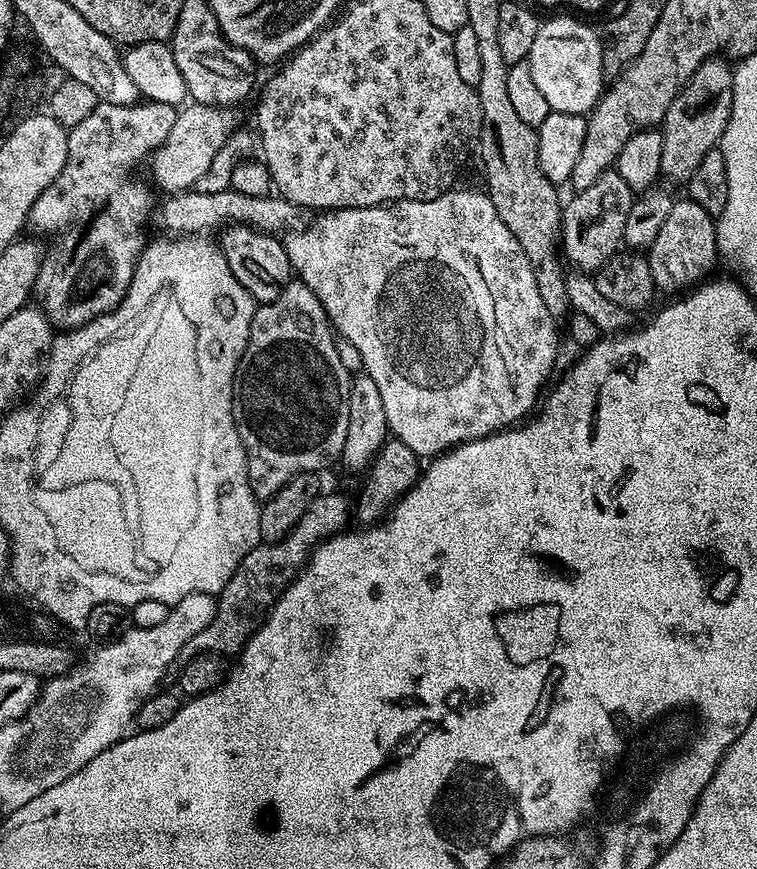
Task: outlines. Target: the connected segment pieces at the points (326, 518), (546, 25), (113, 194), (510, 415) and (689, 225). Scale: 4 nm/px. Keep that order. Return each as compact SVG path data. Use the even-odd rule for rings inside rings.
M325 491L318 498L314 498L314 502L310 502L310 510L305 514L303 523L296 524L294 530L290 530L290 534L273 544L261 542L258 547L245 554L242 562L238 562L238 570L230 574L230 582L226 582L226 586L222 586L222 590L216 596L216 613L210 626L206 626L202 634L194 634L194 638L186 642L183 655L196 656L199 652L239 653L248 637L256 631L262 617L276 603L276 597L308 563L316 545L348 527L346 497L339 496L336 492Z
M556 16L541 23L527 61L538 91L550 102L553 112L583 116L592 111L606 88L602 66L604 46L598 32L583 24L580 21L583 19L568 16Z
M144 100L126 106L97 103L94 114L90 118L78 122L78 126L68 129L68 149L66 150L66 166L38 194L38 202L28 215L27 227L33 228L40 238L52 236L60 232L60 237L47 249L42 266L38 270L38 278L34 289L34 300L44 317L50 321L53 329L71 330L80 328L104 316L107 312L115 312L124 300L126 290L134 278L136 263L146 247L144 240L144 223L148 215L153 215L153 189L147 183L132 177L132 171L139 166L140 160L147 161L158 146L170 134L170 126L174 126L177 109L171 104Z
M459 188L429 200L393 200L391 204L379 204L373 208L324 210L317 215L320 217L313 224L305 223L283 237L293 273L315 294L318 302L322 302L324 313L339 339L352 343L358 349L358 354L362 354L364 372L374 378L382 393L382 407L386 410L389 433L395 439L406 442L406 446L410 446L410 450L421 458L435 458L457 444L481 440L483 436L490 436L493 432L523 421L537 407L549 383L548 375L556 364L556 351L560 348L560 340L556 337L557 321L552 319L538 294L535 270L523 253L522 246L510 234L506 223L498 218L487 191L471 192L468 188Z
M687 198L677 199L662 225L662 230L658 230L658 238L654 238L654 242L646 250L646 255L657 289L661 293L683 293L699 285L709 275L707 272L715 266L716 260L718 261L716 220L706 214L706 210L698 206L698 202Z

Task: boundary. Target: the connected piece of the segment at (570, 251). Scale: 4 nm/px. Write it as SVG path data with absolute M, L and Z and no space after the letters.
M609 170L596 179L594 186L586 186L586 190L576 192L573 197L562 208L562 256L572 263L573 269L594 274L621 247L634 193L616 171Z

